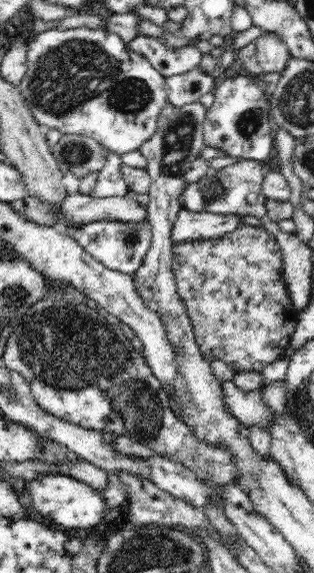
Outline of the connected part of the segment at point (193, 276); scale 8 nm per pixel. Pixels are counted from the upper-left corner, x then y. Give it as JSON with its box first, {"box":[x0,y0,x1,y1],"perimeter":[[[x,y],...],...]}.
{"box":[171,226,298,372],"perimeter":[[[243,226],[223,239],[173,243],[171,252],[175,291],[203,357],[220,358],[229,368],[240,372],[261,372],[267,364],[280,359],[295,330],[298,310],[293,307],[282,279],[280,246],[265,228]]]}

